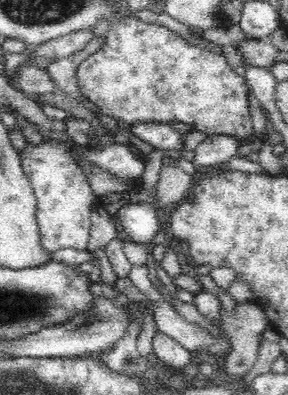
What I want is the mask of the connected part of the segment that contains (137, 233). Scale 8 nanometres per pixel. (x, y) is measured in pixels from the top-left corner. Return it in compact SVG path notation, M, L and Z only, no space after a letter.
M149 203L123 205L116 213L123 232L138 244L150 244L160 230L159 212Z

